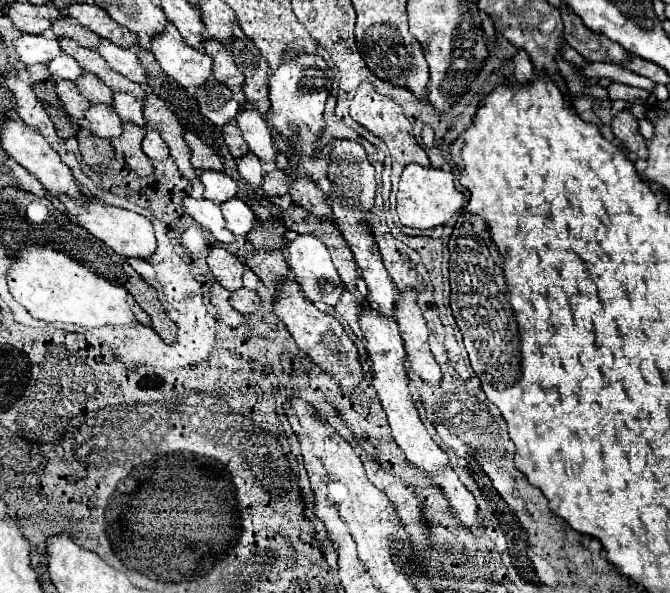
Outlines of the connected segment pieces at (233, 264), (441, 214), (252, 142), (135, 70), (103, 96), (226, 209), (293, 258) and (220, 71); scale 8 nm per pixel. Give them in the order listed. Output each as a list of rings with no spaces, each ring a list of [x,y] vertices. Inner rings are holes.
[[[214,247],[208,255],[208,267],[214,279],[228,291],[236,291],[242,287],[242,273],[244,273],[244,263],[228,253],[222,247]]]
[[[418,163],[406,165],[400,177],[398,189],[398,217],[406,227],[416,229],[434,229],[438,225],[446,225],[454,213],[466,207],[466,197],[456,189],[452,171],[420,167]]]
[[[248,101],[240,103],[236,121],[238,121],[238,127],[244,135],[244,141],[246,141],[248,149],[254,151],[260,157],[260,161],[264,161],[264,163],[276,161],[278,153],[272,147],[272,137],[270,137],[268,123],[264,121],[264,117],[258,113],[258,109],[252,103],[248,103]]]
[[[100,39],[98,53],[106,59],[106,63],[114,71],[122,73],[124,77],[128,77],[134,83],[146,83],[144,69],[142,69],[142,65],[140,65],[140,61],[138,61],[134,51],[130,51],[126,47],[118,47],[118,45],[110,43],[108,39]]]
[[[84,73],[74,83],[80,95],[86,97],[90,103],[110,103],[112,101],[112,91],[106,87],[106,83],[90,73]]]
[[[232,197],[230,201],[224,201],[220,205],[220,209],[222,209],[222,215],[226,219],[226,227],[234,235],[246,235],[254,227],[254,223],[256,223],[250,207],[242,199],[238,199],[238,197]]]
[[[298,235],[294,241],[290,241],[288,245],[290,257],[288,257],[288,267],[294,273],[304,297],[312,303],[326,303],[326,305],[336,305],[338,297],[344,291],[344,285],[338,277],[338,271],[332,265],[330,253],[328,249],[322,245],[322,241],[314,235]]]
[[[204,39],[204,51],[212,57],[212,63],[214,63],[212,73],[214,73],[214,77],[220,83],[224,83],[232,93],[238,93],[242,89],[244,77],[238,71],[234,59],[230,57],[228,49],[222,43],[218,43],[216,39]]]

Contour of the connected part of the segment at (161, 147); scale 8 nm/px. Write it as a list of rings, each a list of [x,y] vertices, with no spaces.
[[[148,129],[144,141],[142,141],[142,151],[152,159],[152,161],[164,161],[170,157],[166,143],[162,141],[162,137],[158,137],[158,133],[154,133],[154,129]]]

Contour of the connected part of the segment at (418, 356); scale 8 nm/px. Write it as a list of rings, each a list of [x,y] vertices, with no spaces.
[[[406,289],[398,295],[396,307],[394,307],[394,319],[400,327],[406,355],[412,361],[412,371],[424,379],[428,385],[438,387],[440,385],[440,367],[434,361],[430,349],[428,349],[428,331],[426,321],[422,317],[422,311],[416,303],[416,291]]]

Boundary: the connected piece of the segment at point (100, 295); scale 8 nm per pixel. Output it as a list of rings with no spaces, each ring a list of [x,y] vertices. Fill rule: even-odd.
[[[26,245],[14,251],[12,265],[6,273],[10,295],[34,317],[42,321],[60,321],[80,327],[102,325],[128,325],[136,321],[130,305],[126,303],[126,289],[114,285],[100,275],[88,271],[78,261],[62,251],[42,245]]]

